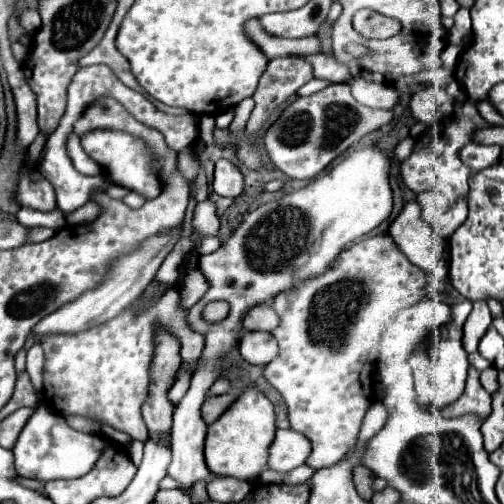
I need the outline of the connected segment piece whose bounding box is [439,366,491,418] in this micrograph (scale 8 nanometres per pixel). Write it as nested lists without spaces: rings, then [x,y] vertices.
[[[469,366],[469,376],[465,382],[465,392],[461,394],[461,400],[455,400],[453,404],[449,404],[449,408],[443,408],[439,414],[445,418],[451,418],[467,412],[475,412],[485,418],[491,412],[491,394],[479,384],[479,370],[473,366]]]

